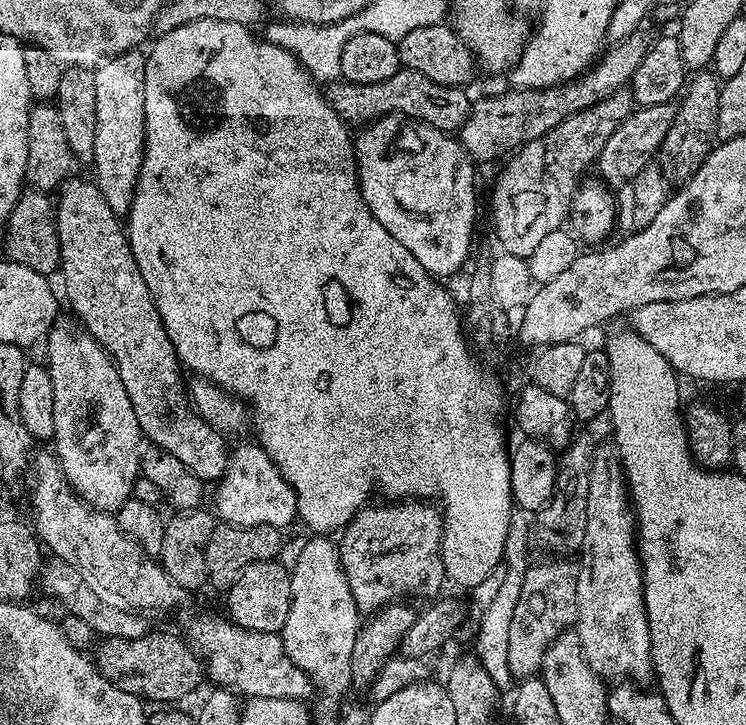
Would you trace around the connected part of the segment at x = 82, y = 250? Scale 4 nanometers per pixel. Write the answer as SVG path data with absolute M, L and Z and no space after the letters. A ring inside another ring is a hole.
M76 179L65 180L54 200L60 247L58 272L59 275L64 275L64 292L68 295L69 306L72 307L71 315L79 321L85 332L90 333L107 350L115 362L122 378L122 386L126 386L134 418L138 418L143 439L149 445L174 454L174 458L178 458L178 462L182 462L182 466L186 466L186 470L190 470L190 474L198 479L205 482L219 481L228 465L230 451L230 444L224 441L227 440L225 433L210 426L190 407L190 400L186 395L186 380L184 384L185 373L176 356L174 342L170 342L170 334L166 334L166 326L162 326L158 306L154 306L154 298L150 298L146 278L142 278L142 270L138 270L138 262L134 262L134 254L128 245L128 234L121 217L116 216L114 210L110 210L110 202L102 198L96 183L91 179Z

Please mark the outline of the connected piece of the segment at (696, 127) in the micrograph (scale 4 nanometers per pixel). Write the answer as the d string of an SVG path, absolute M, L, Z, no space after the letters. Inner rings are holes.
M700 70L693 76L696 77L693 80L691 77L687 81L686 91L679 101L674 122L658 153L659 167L665 177L672 182L689 180L698 170L698 166L702 166L704 159L712 153L718 140L716 127L718 126L718 98L721 81L712 70Z

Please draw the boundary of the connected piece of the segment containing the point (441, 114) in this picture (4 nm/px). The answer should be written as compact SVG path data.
M401 67L400 71L390 74L386 82L370 82L369 84L349 84L336 82L327 89L328 105L340 115L345 125L363 126L383 116L406 116L410 120L419 120L422 124L431 124L440 132L459 133L470 114L473 101L463 87L442 86L438 82L430 82L426 74L418 74L414 70Z

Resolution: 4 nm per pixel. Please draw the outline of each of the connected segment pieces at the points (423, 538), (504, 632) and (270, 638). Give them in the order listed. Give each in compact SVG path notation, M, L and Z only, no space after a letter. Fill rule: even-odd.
M420 498L376 503L361 508L359 514L342 529L338 540L340 565L361 613L377 612L388 604L412 598L408 596L439 597L440 587L446 584L440 545L444 533L441 509L435 503Z
M519 510L513 511L510 518L510 530L506 530L506 546L502 561L504 577L492 596L492 601L484 608L480 616L480 625L476 628L476 647L474 653L481 660L484 670L490 674L490 678L496 683L497 689L511 689L514 677L510 670L510 621L514 618L514 610L518 606L518 594L522 594L522 578L526 578L526 570L530 563L528 557L528 536L530 540L530 516L529 513Z
M204 612L189 622L186 639L192 645L196 655L200 657L207 679L209 681L212 679L213 685L227 688L244 698L286 698L304 702L307 701L308 695L309 697L313 695L312 679L294 662L290 662L284 644L277 633L246 630L242 626L233 624L227 615L211 616L210 613Z

